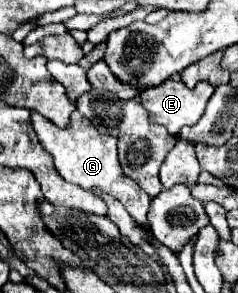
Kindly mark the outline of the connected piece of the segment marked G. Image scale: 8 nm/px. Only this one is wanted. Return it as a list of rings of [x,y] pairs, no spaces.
[[[78,110],[72,114],[72,124],[68,128],[58,128],[56,124],[52,124],[50,120],[42,118],[38,112],[32,112],[32,126],[38,134],[40,144],[44,146],[46,152],[52,154],[56,170],[62,178],[66,178],[72,184],[82,186],[84,190],[102,190],[104,194],[114,196],[116,200],[120,200],[126,210],[132,214],[132,218],[140,224],[146,222],[146,214],[150,208],[150,196],[144,194],[144,190],[140,188],[140,184],[132,178],[128,178],[118,162],[118,152],[116,152],[116,138],[114,136],[106,136],[100,134],[94,124],[84,118]]]

